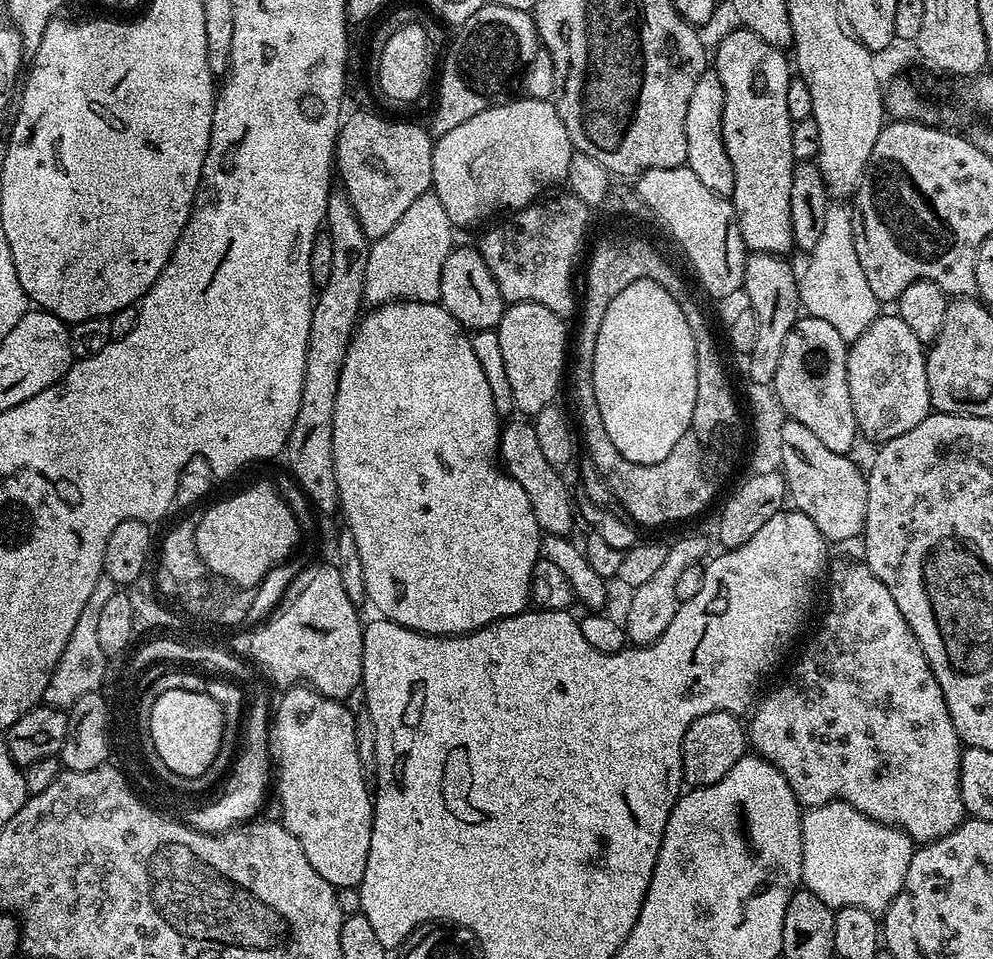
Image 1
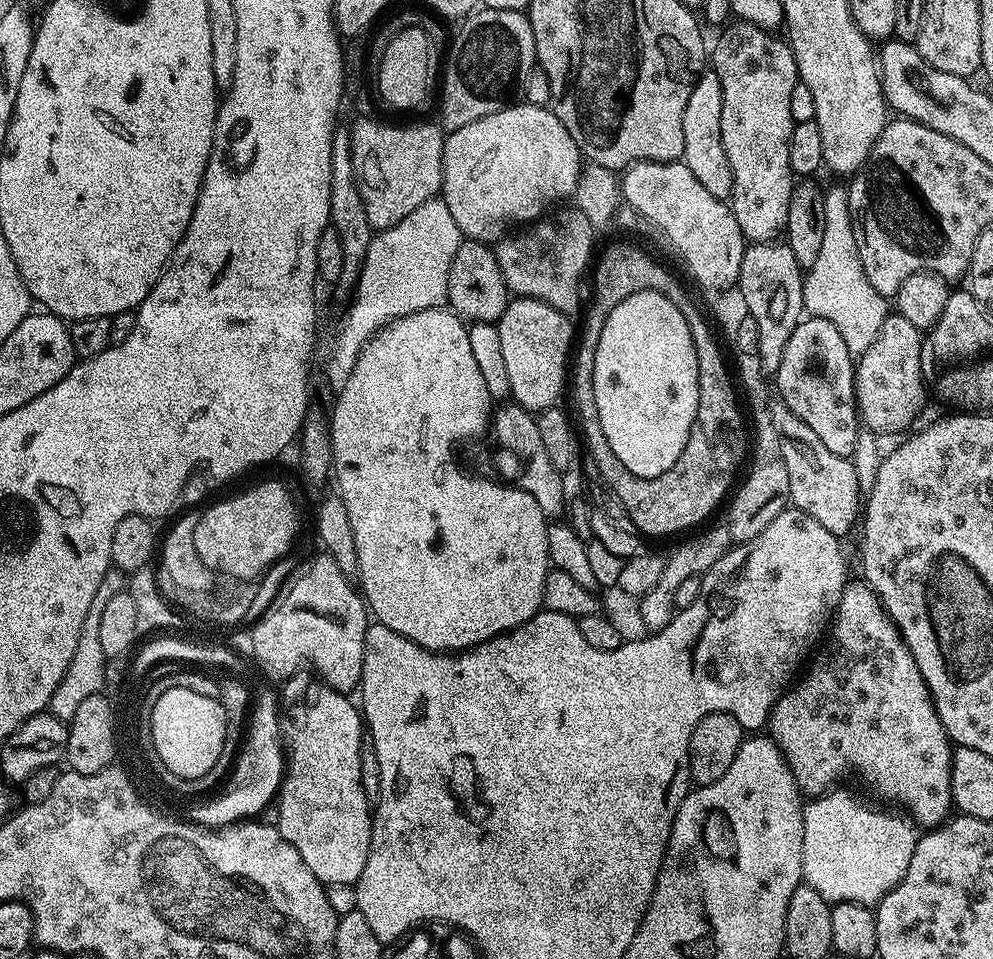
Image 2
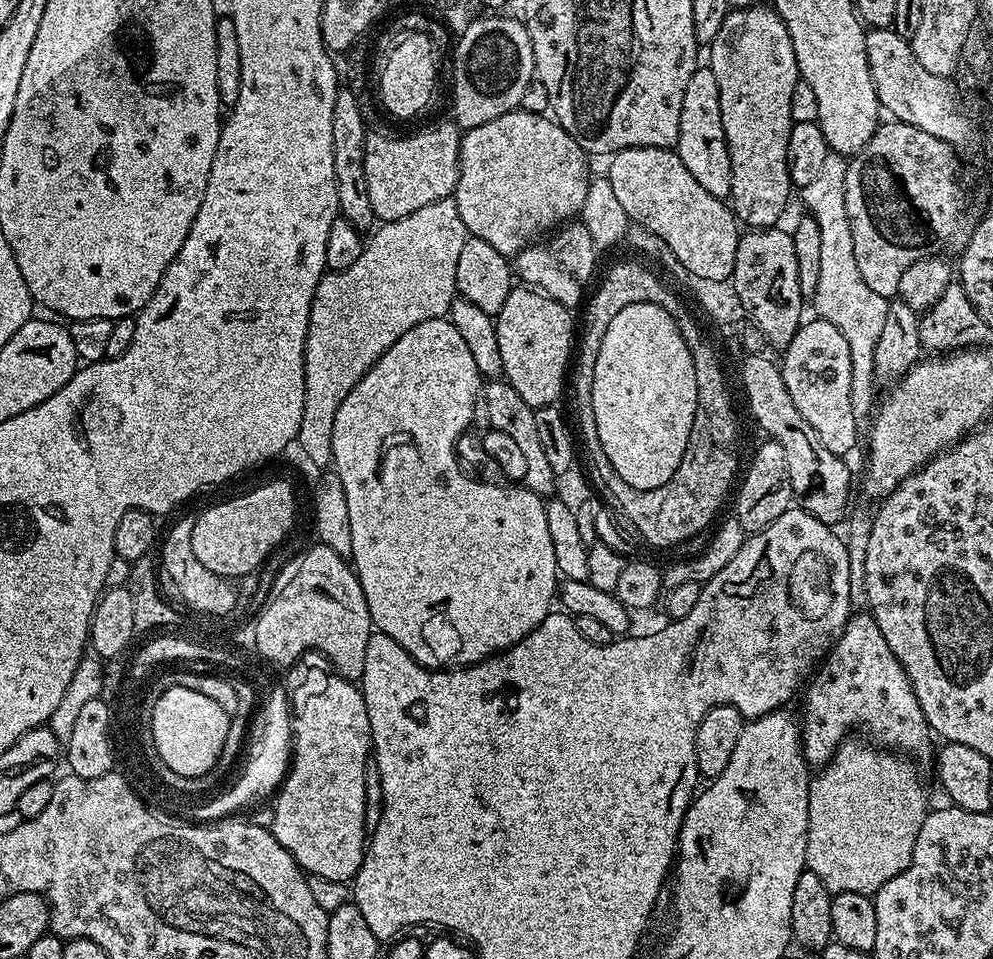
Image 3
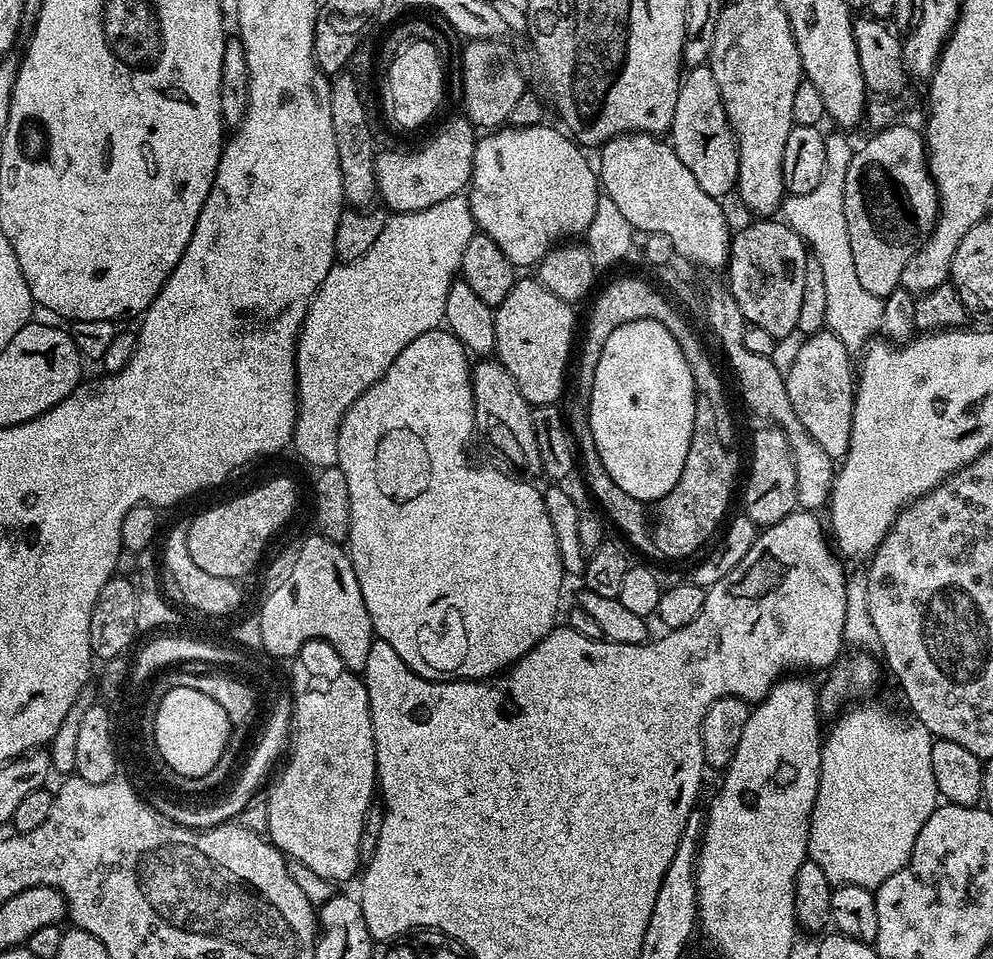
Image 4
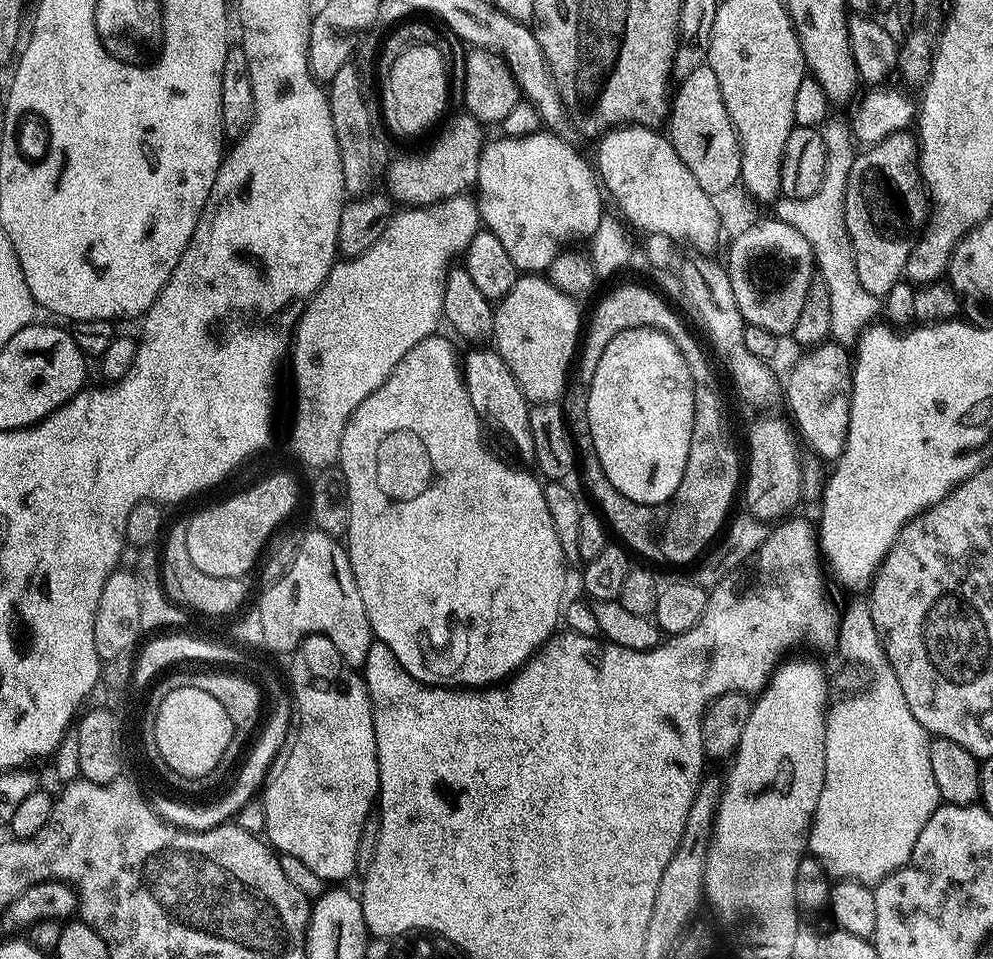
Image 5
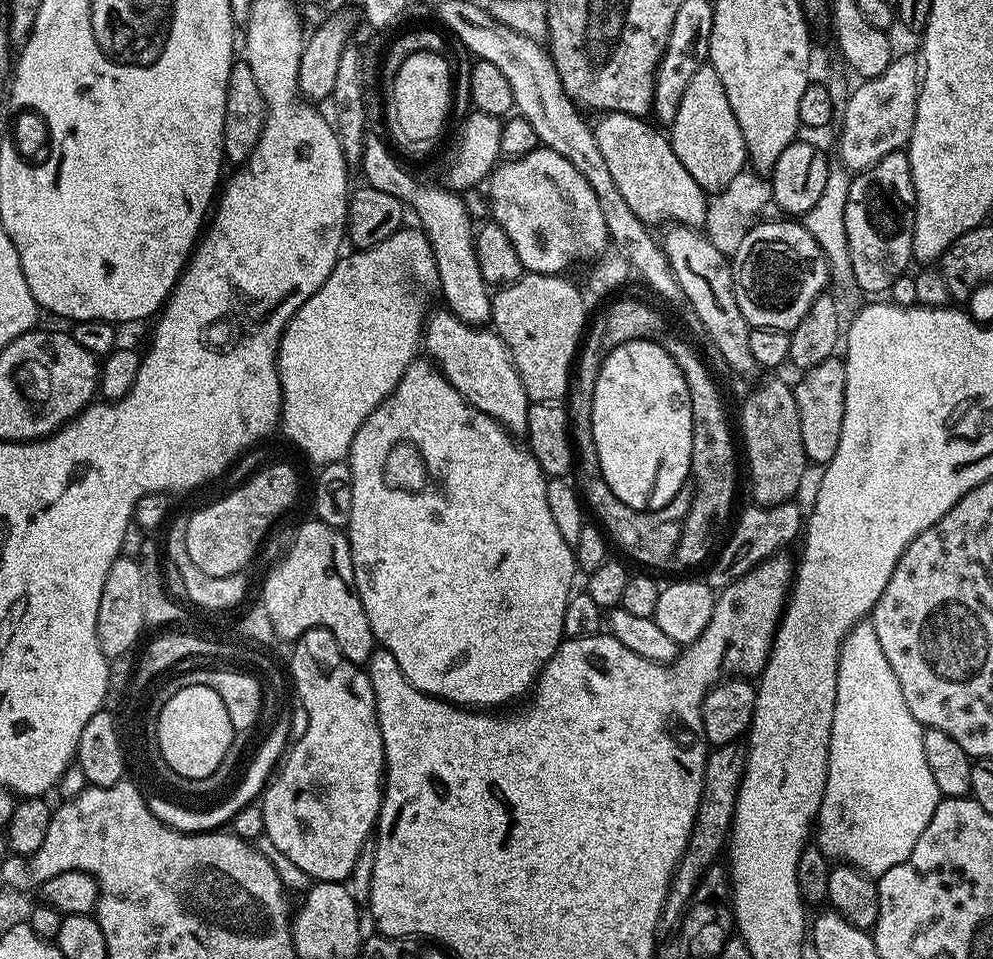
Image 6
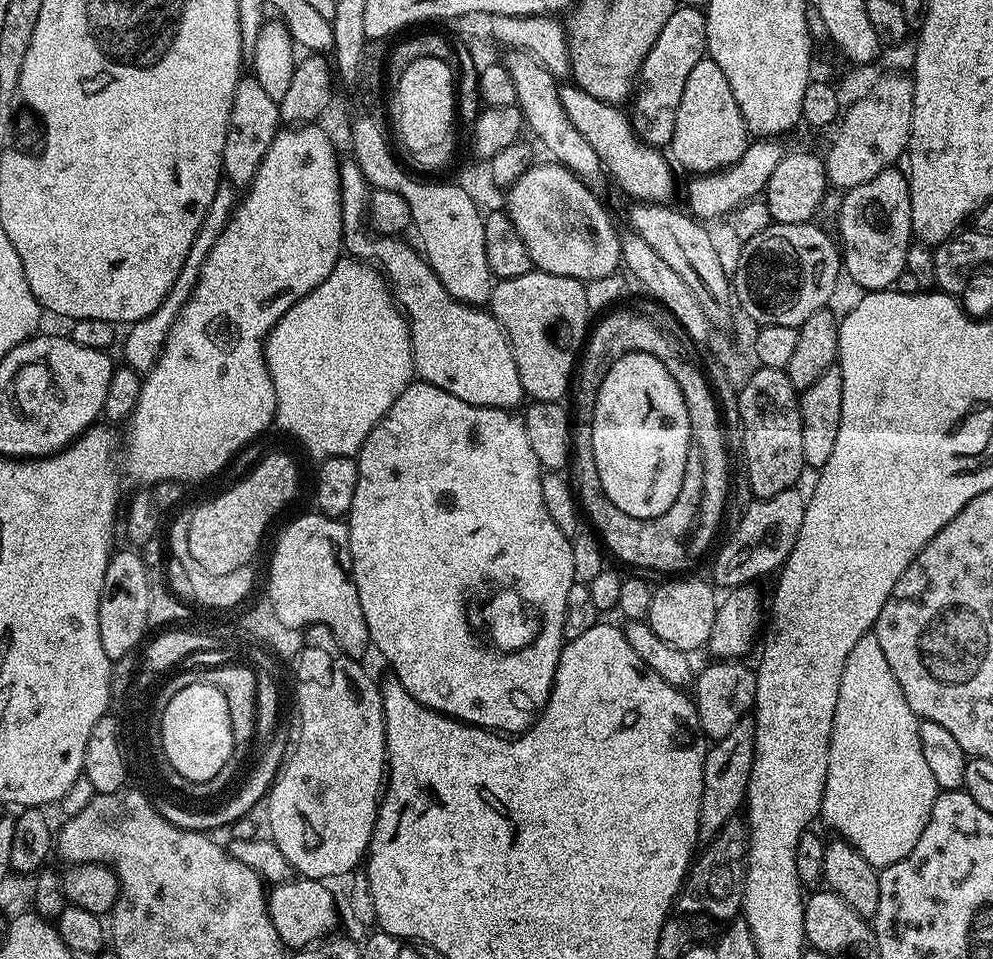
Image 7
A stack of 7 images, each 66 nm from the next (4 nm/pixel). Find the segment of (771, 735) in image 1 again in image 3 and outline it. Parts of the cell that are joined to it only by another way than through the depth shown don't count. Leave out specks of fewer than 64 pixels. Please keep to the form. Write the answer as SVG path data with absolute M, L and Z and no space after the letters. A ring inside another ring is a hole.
M860 610L849 616L844 633L832 645L832 651L824 657L822 663L815 669L814 675L807 681L802 692L803 696L804 717L799 717L798 727L804 745L804 759L809 765L827 764L836 749L853 734L859 734L873 745L896 754L903 754L908 758L915 758L917 761L933 759L934 733L928 727L926 714L922 714L922 706L918 706L914 686L910 686L910 678L906 670L902 670L890 646L886 646L886 638L882 638L882 630L878 630L878 622L867 611Z

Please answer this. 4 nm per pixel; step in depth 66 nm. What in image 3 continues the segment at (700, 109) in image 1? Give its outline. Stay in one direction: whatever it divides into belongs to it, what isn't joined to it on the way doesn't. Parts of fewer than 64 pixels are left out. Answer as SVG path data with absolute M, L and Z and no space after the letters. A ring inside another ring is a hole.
M707 66L697 67L686 86L686 94L682 98L682 118L678 122L678 142L674 151L682 158L682 166L686 166L686 170L690 170L690 175L698 181L698 186L703 186L719 200L727 201L731 197L730 150L726 142L726 130L722 130L722 102L718 98L718 78L714 78L712 69Z

